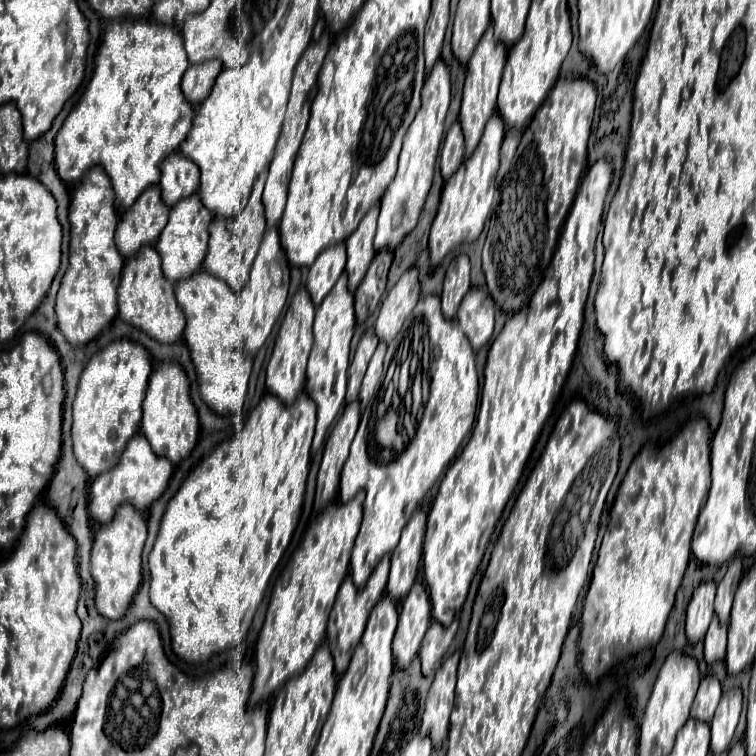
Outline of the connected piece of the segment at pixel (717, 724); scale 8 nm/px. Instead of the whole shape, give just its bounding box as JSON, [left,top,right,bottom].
[710,688,742,754]

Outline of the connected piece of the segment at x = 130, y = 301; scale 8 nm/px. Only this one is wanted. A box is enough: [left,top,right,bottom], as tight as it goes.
[118,248,186,344]

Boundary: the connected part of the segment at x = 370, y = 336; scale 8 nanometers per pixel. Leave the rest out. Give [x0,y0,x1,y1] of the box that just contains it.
[346,330,378,402]

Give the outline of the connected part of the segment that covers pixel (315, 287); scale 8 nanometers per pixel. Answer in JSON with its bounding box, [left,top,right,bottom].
[306,242,346,306]

